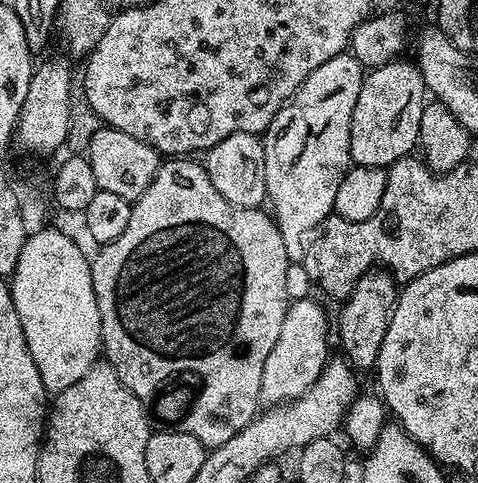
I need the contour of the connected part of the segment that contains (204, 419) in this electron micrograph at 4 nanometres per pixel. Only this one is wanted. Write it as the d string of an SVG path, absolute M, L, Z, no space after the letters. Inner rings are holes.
M167 159L160 164L159 171L153 183L149 185L147 190L135 200L131 206L131 214L129 215L129 224L125 227L125 231L121 231L121 235L117 235L117 239L113 239L108 245L102 246L96 257L90 258L91 274L93 275L93 291L97 295L97 307L101 311L101 335L103 336L102 352L105 354L106 364L112 365L117 371L117 375L121 379L121 383L125 383L125 387L129 387L129 391L133 391L133 395L137 395L137 399L147 406L150 416L154 418L162 428L176 429L177 431L185 431L185 435L193 435L193 439L197 439L202 445L207 446L208 450L221 447L221 443L229 443L229 439L233 439L233 435L237 435L237 431L241 431L245 426L254 419L260 412L261 402L259 392L261 391L261 370L265 367L265 358L269 356L269 351L273 351L273 347L277 343L277 335L281 335L281 323L285 323L285 311L289 304L289 298L285 291L285 271L289 264L285 255L285 243L281 239L281 231L275 226L274 216L270 212L264 211L262 208L250 209L249 207L237 207L233 203L229 203L229 199L224 199L217 191L217 187L213 187L213 183L209 183L209 175L206 168L202 164L199 165L195 159ZM177 403L181 405L177 413L167 415L163 413L162 408L173 407Z

